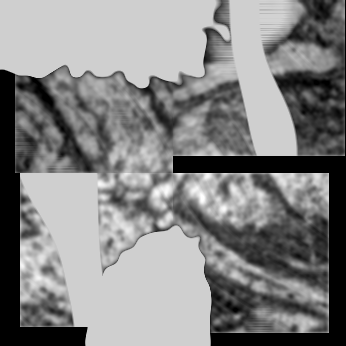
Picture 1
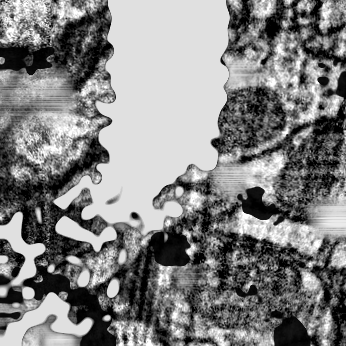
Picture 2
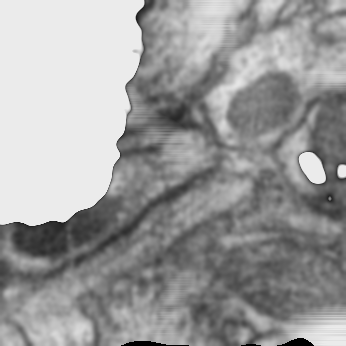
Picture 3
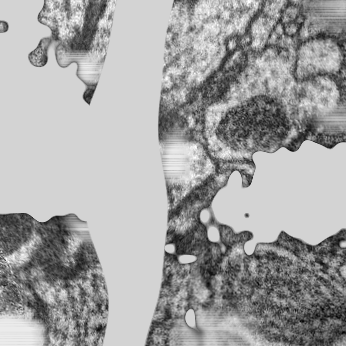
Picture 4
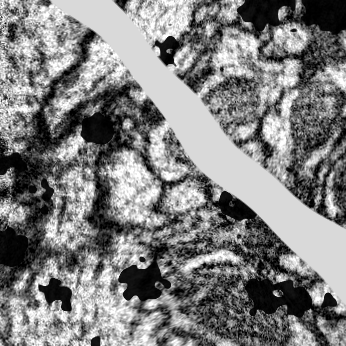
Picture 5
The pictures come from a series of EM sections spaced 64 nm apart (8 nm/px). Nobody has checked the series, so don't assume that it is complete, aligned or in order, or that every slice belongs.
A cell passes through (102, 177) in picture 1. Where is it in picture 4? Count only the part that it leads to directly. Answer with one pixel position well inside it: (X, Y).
(290, 14)

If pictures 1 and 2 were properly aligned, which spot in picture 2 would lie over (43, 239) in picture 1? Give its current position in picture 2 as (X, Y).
(302, 55)

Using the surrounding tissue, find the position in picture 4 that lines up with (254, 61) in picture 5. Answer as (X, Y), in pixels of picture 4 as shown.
(280, 84)

